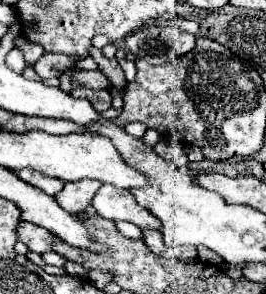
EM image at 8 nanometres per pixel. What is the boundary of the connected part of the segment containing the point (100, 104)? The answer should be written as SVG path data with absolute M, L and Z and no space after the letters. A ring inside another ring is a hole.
M71 89L71 95L87 99L97 113L103 113L111 107L111 95L107 89Z

